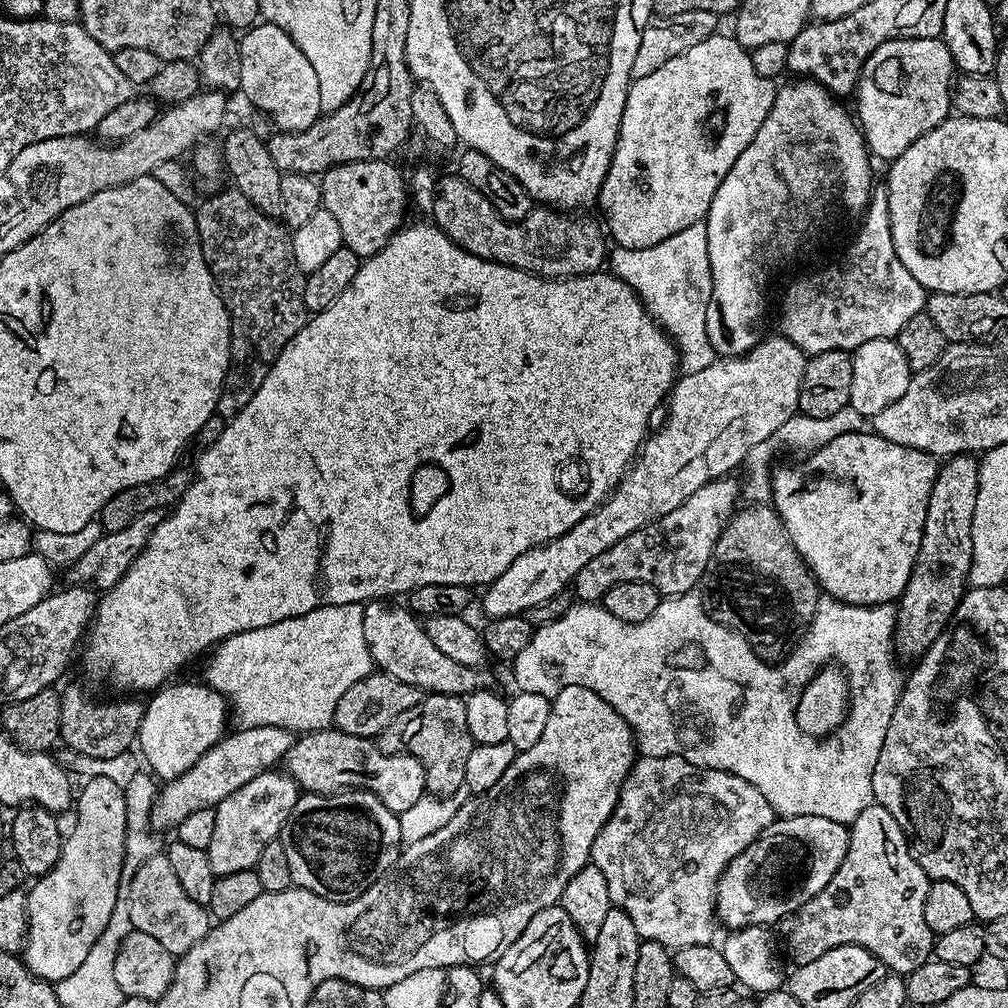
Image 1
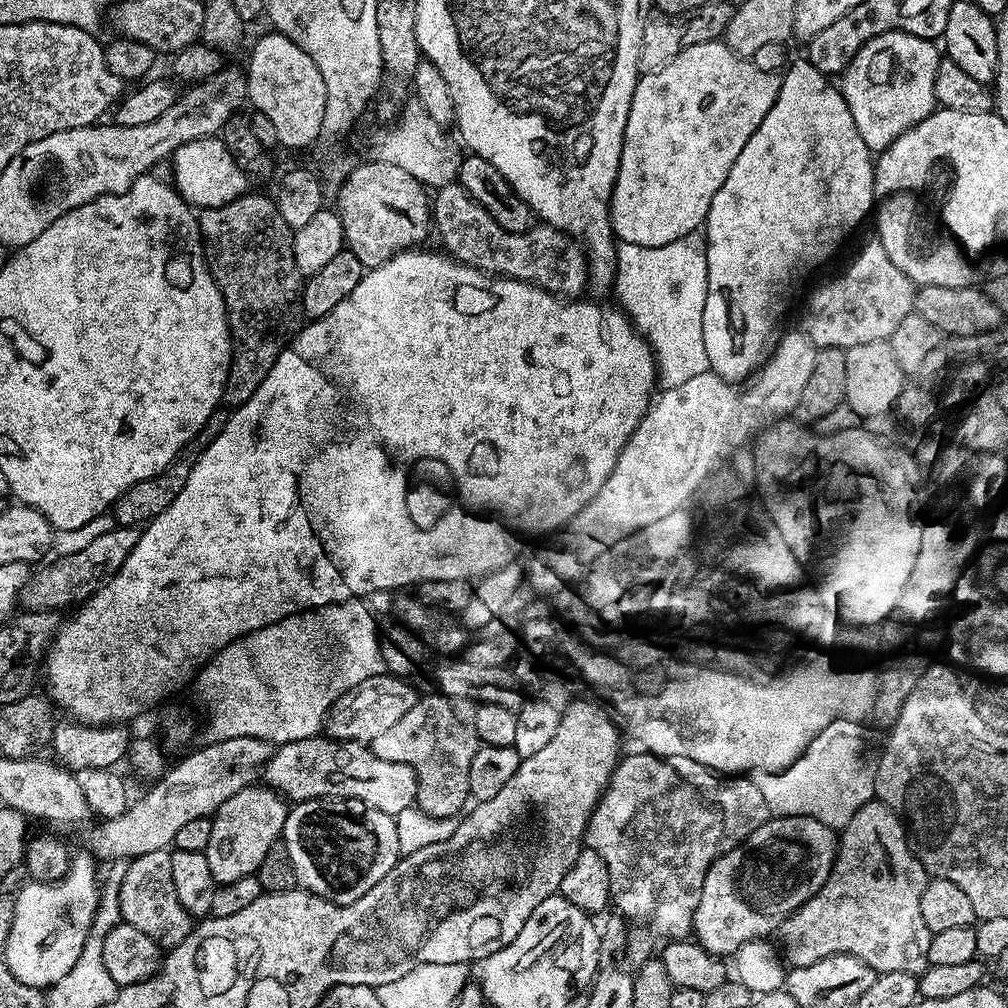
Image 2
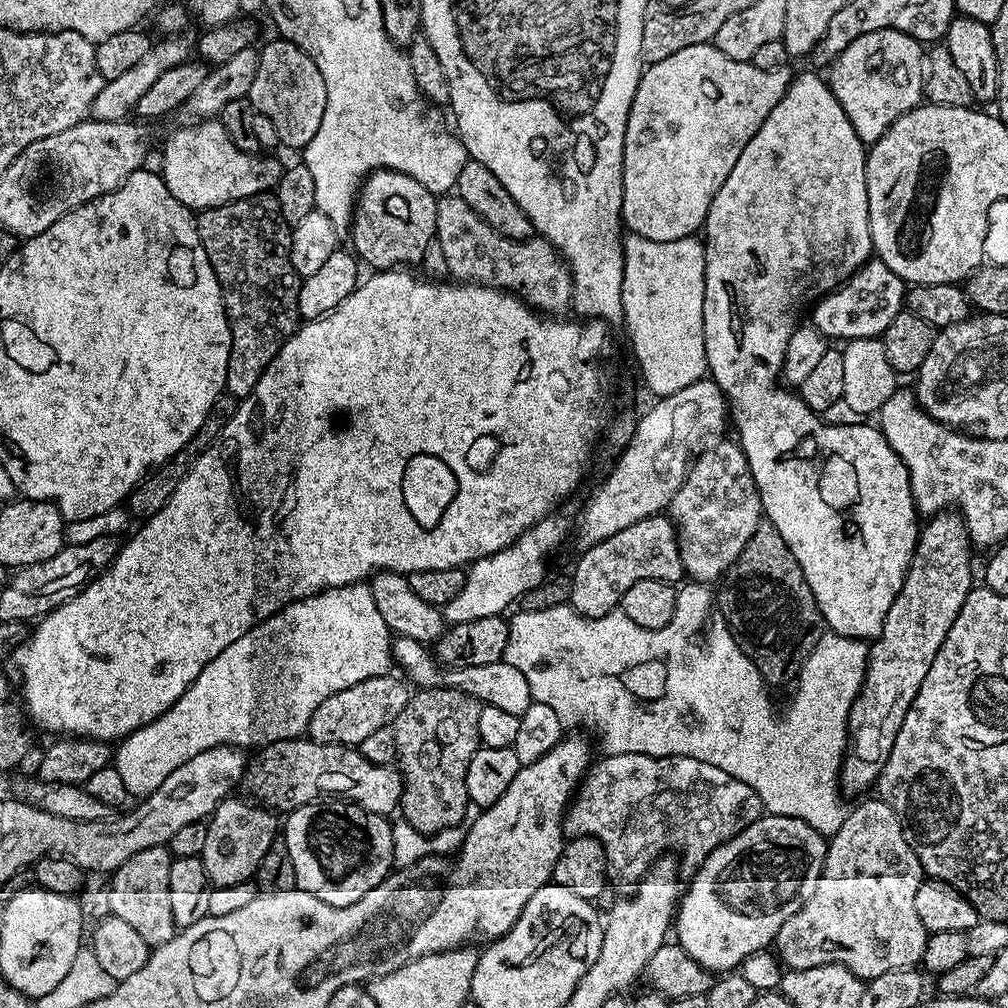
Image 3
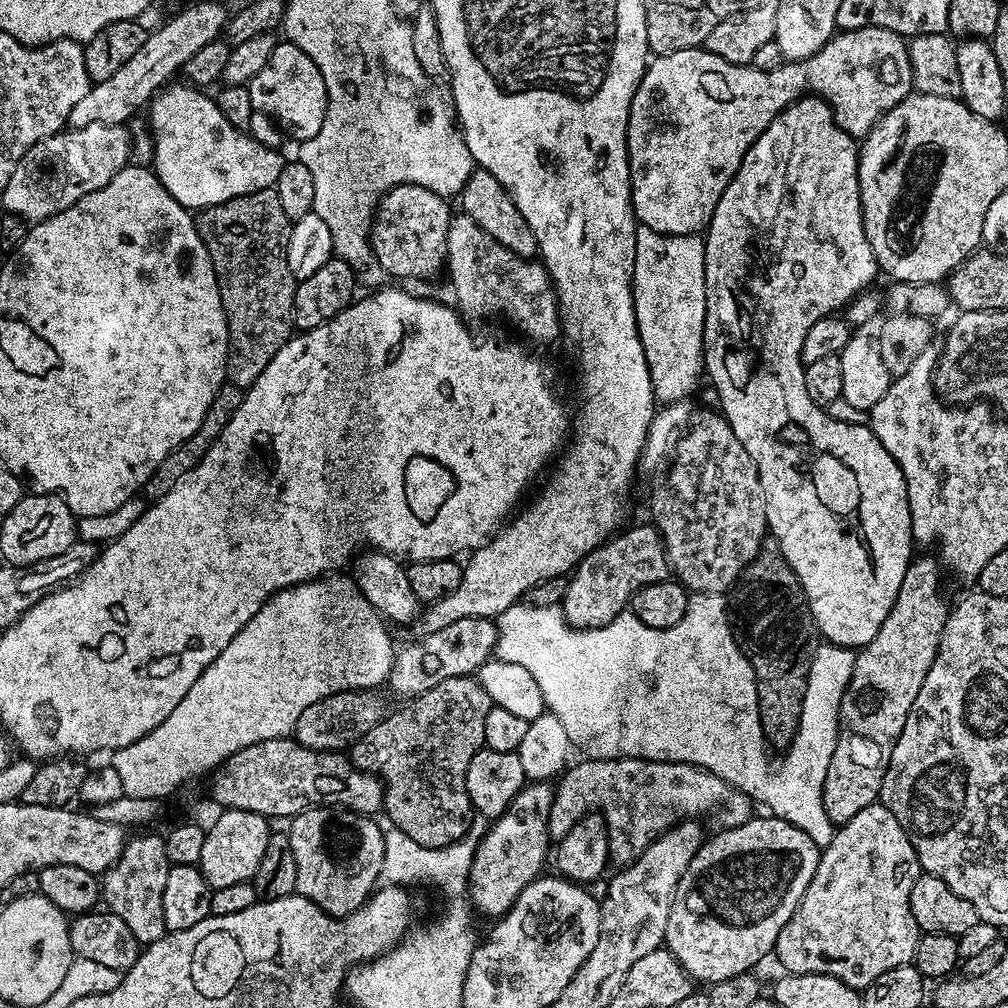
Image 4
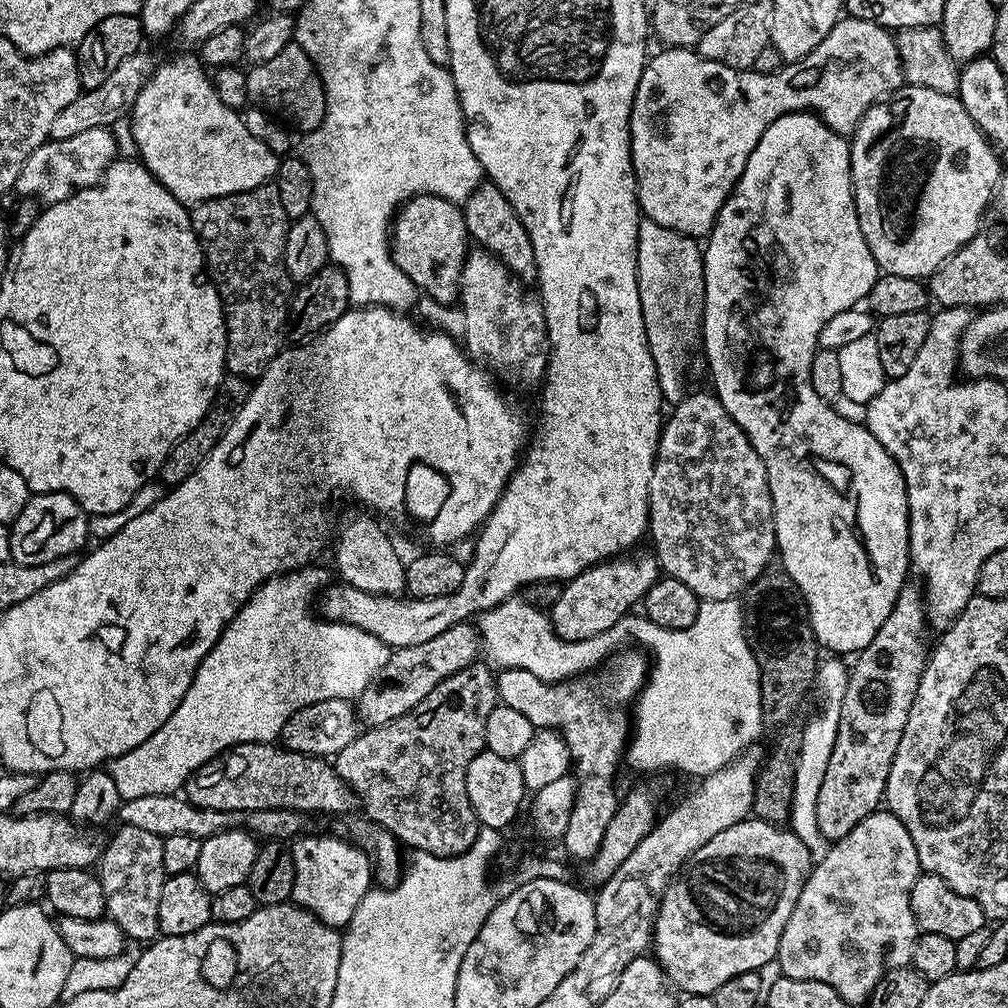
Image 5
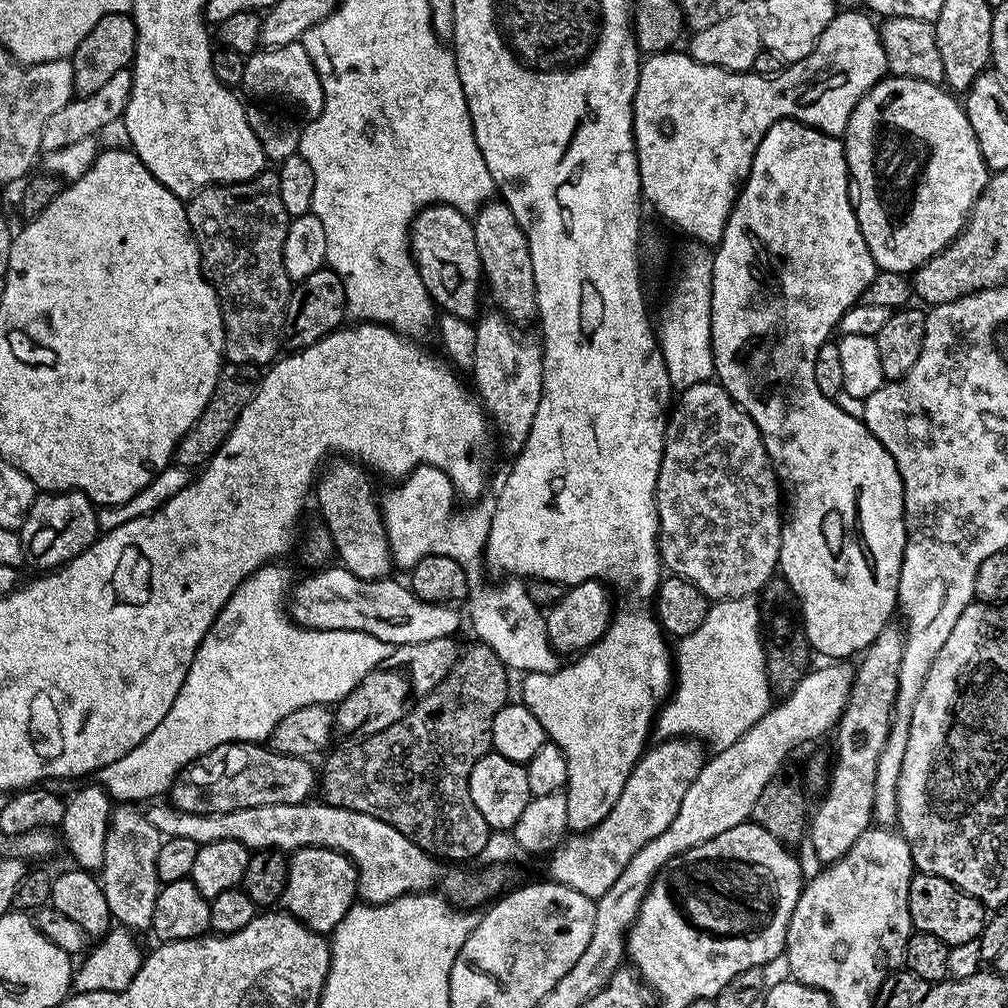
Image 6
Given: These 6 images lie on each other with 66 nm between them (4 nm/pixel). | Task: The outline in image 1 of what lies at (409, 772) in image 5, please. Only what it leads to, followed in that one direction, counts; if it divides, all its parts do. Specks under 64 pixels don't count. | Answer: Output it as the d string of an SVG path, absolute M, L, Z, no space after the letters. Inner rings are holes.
M425 695L410 710L398 714L390 726L381 730L375 742L384 752L407 753L418 758L426 774L426 789L431 795L446 798L464 788L466 758L470 758L474 741L466 726L466 706L459 696Z

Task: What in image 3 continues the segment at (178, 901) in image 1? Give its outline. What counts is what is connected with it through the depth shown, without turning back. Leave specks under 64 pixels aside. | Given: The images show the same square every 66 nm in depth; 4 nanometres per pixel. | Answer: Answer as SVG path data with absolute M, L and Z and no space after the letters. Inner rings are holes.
M165 845L150 846L146 850L138 850L134 858L126 858L126 862L122 862L122 866L118 866L118 870L110 876L112 885L108 888L107 911L113 916L122 918L122 922L128 923L148 943L149 949L170 942L170 938L174 938L178 931L174 922L174 914L170 911L170 866L173 859L172 853Z

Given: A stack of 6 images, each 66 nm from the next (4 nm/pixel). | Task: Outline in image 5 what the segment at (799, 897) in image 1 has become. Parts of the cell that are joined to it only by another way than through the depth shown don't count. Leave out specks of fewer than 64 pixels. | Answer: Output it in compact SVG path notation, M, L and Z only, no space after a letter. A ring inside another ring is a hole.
M745 818L739 820L734 826L722 830L722 834L714 834L714 838L710 838L710 842L706 842L706 846L702 846L702 850L694 850L694 854L681 864L680 869L676 871L675 876L665 886L662 895L659 897L656 922L652 930L651 947L654 949L655 960L664 967L664 975L681 993L694 996L711 996L718 990L718 986L722 986L722 982L730 982L730 978L734 978L734 974L764 970L768 963L771 965L776 958L778 942L782 938L782 930L798 902L798 894L802 894L802 886L806 882L809 872L812 871L813 863L812 853L793 832L787 827L771 824L765 820Z

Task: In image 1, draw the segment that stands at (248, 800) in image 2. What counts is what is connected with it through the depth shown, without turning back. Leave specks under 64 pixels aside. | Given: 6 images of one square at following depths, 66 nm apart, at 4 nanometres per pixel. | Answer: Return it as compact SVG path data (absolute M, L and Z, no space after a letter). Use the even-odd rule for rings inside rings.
M273 770L258 774L258 778L250 778L250 782L246 782L246 786L234 790L234 794L230 794L230 798L222 798L222 802L215 807L214 835L207 851L210 858L210 870L214 870L216 877L238 874L238 870L255 868L259 856L262 855L262 850L266 850L268 843L283 833L284 823L290 818L296 801L300 799L301 795L301 789L296 787L287 772Z

